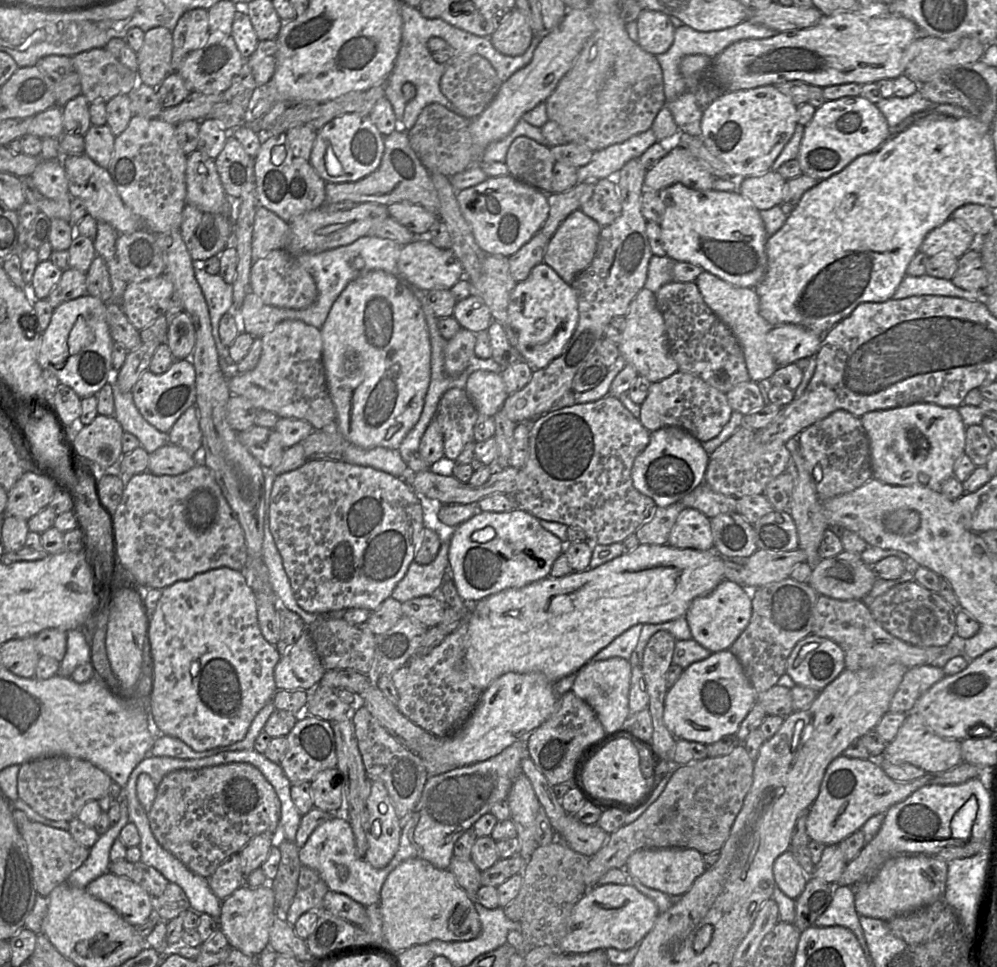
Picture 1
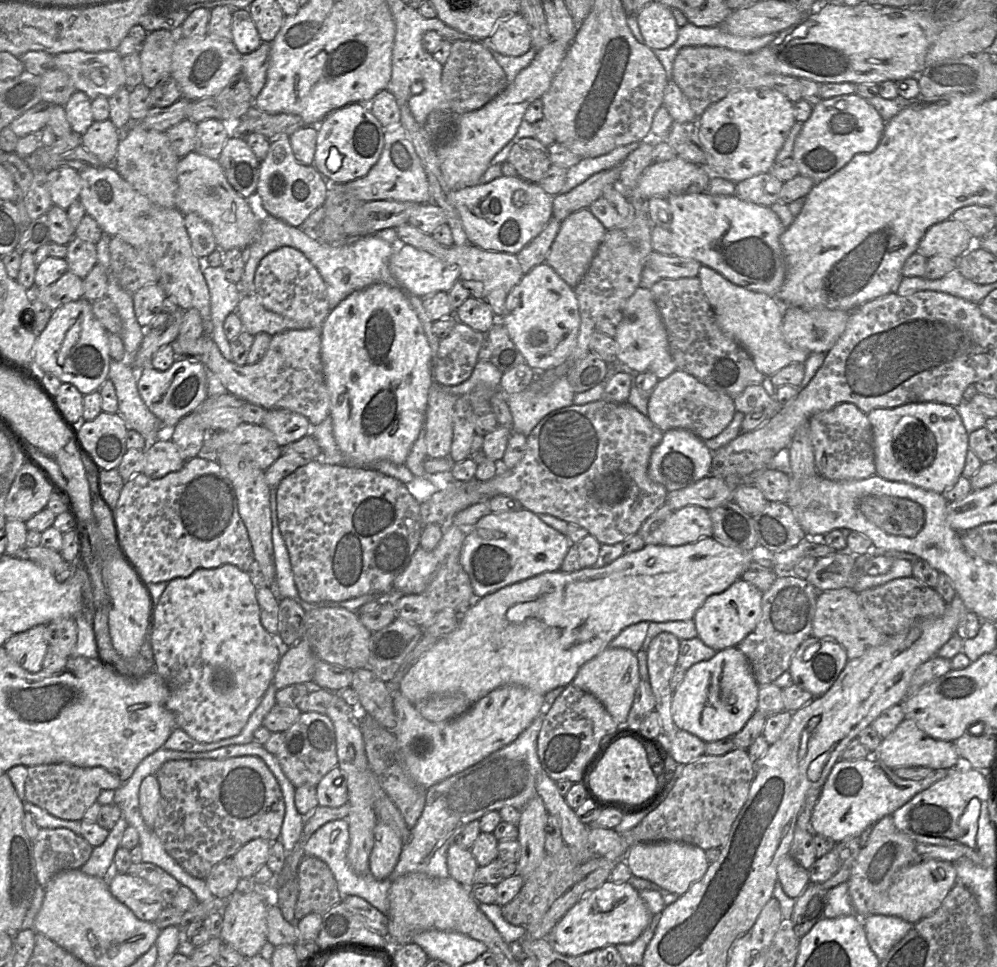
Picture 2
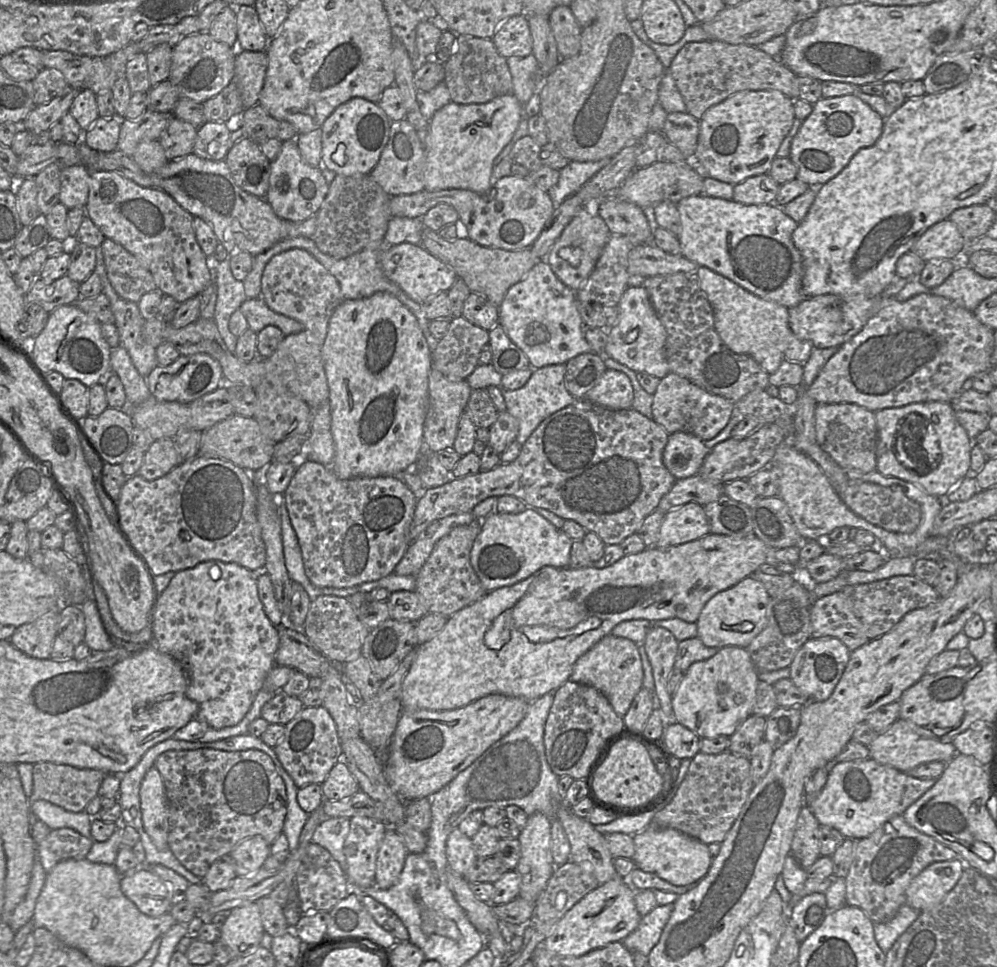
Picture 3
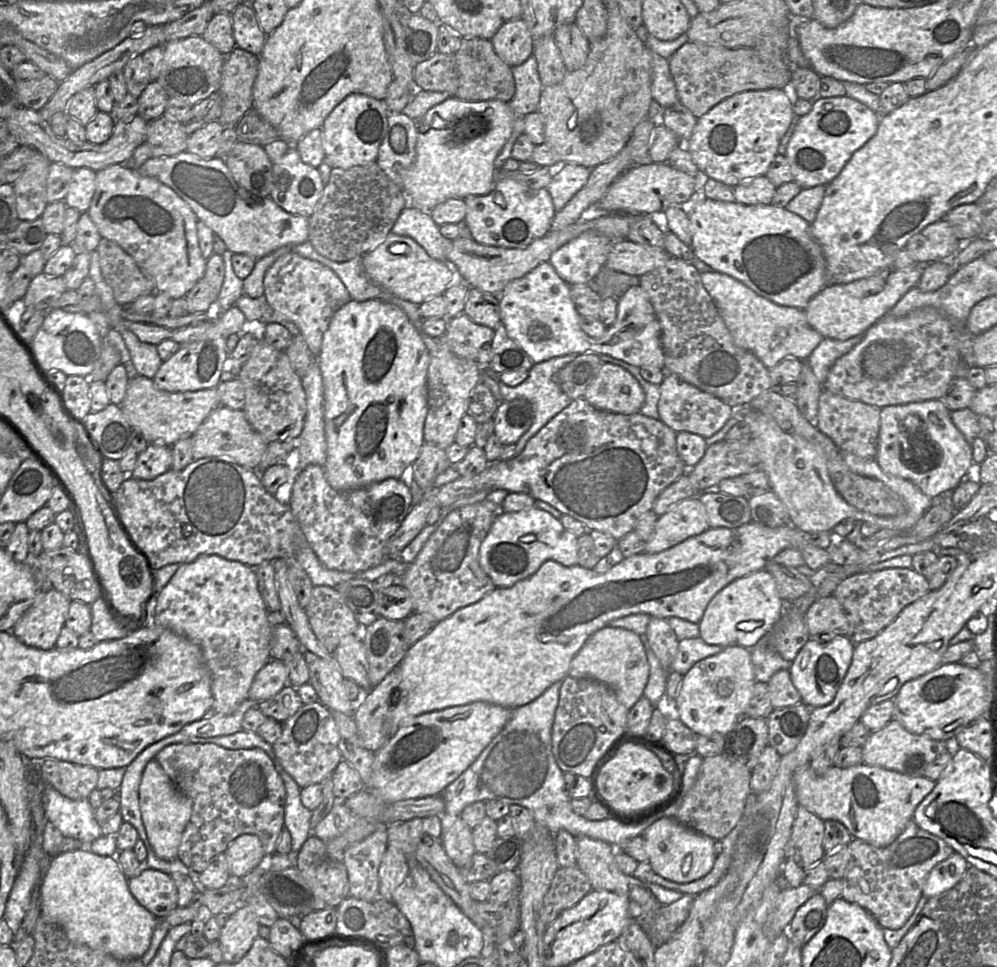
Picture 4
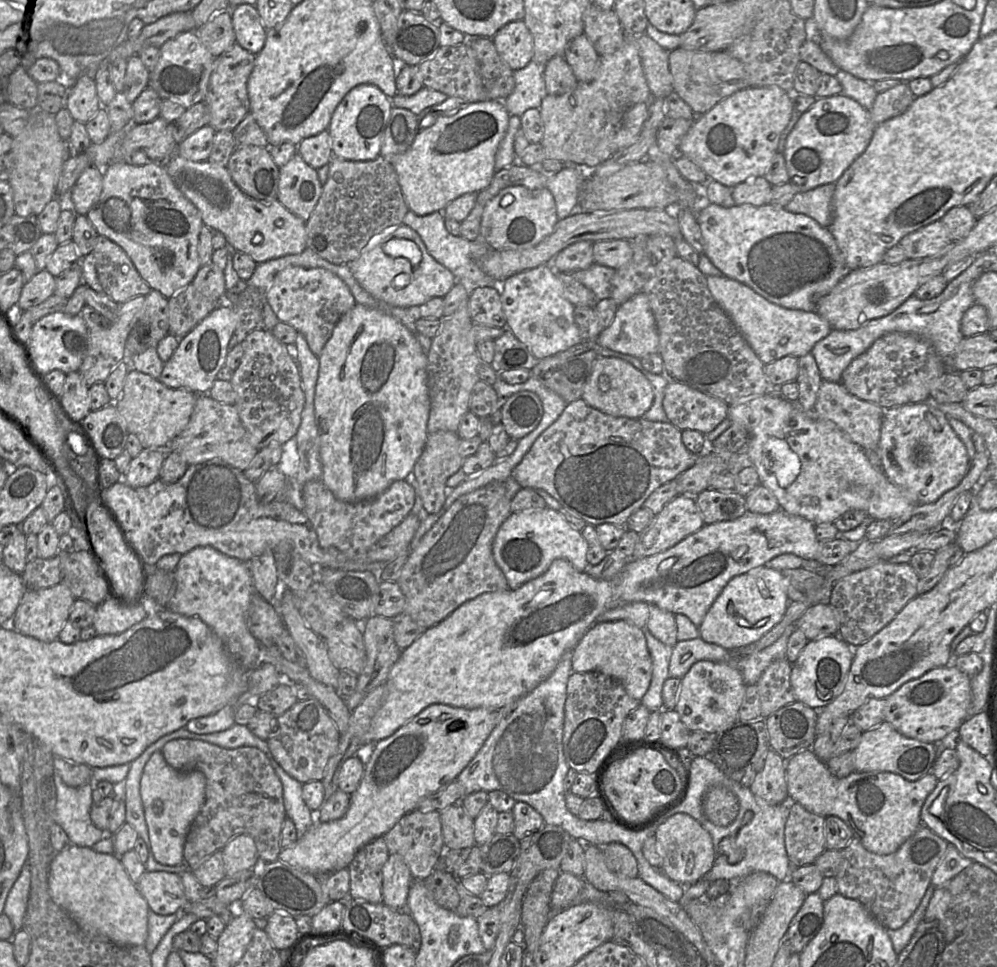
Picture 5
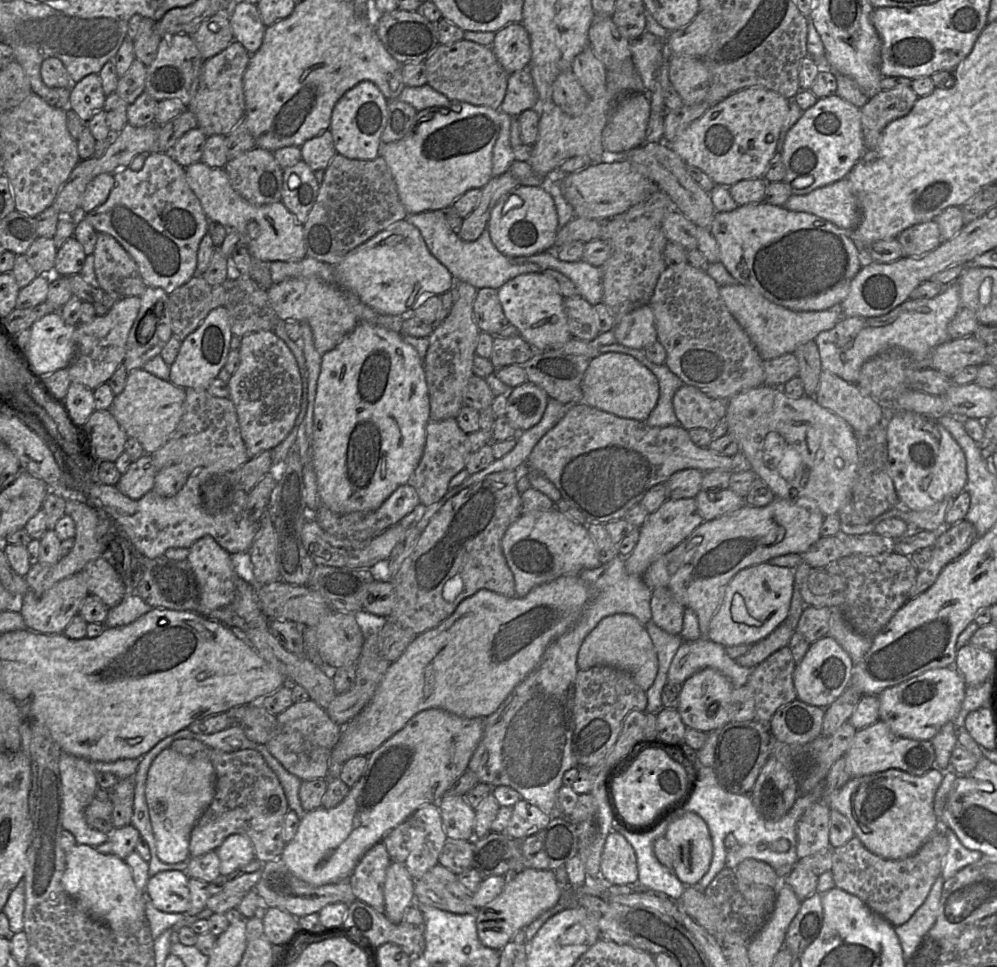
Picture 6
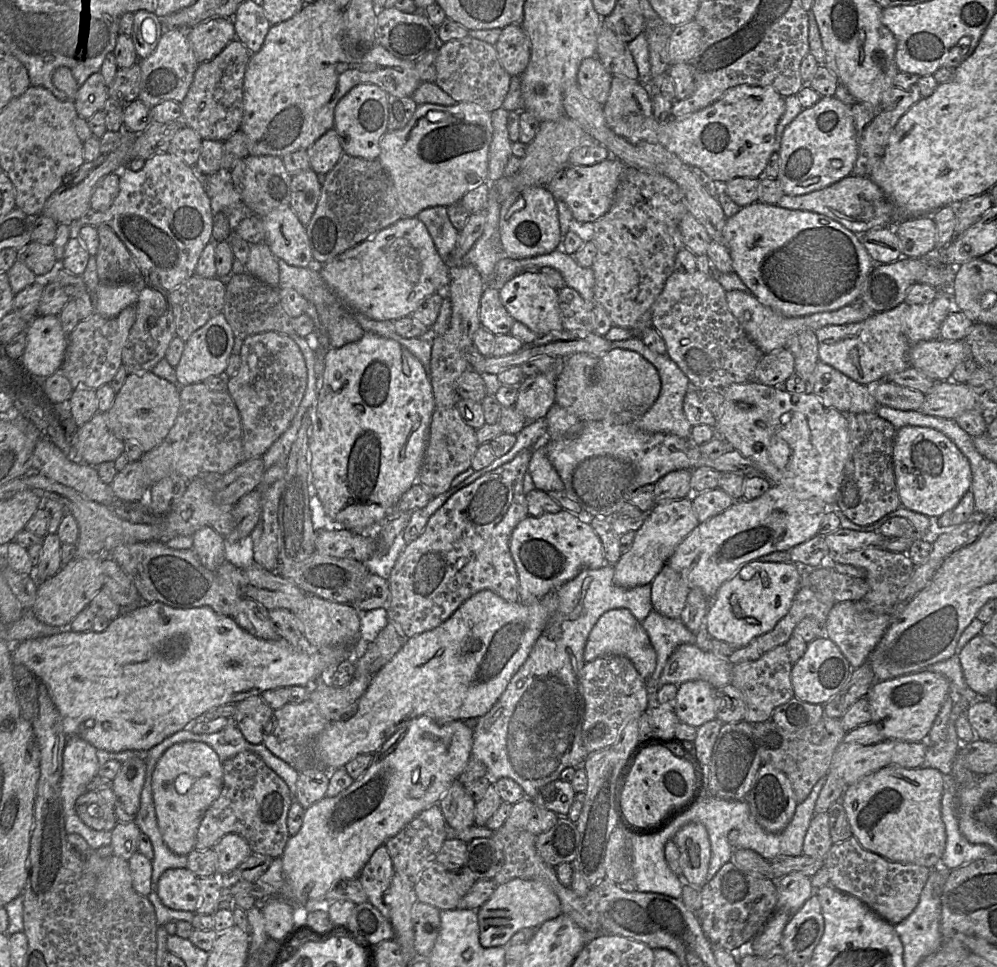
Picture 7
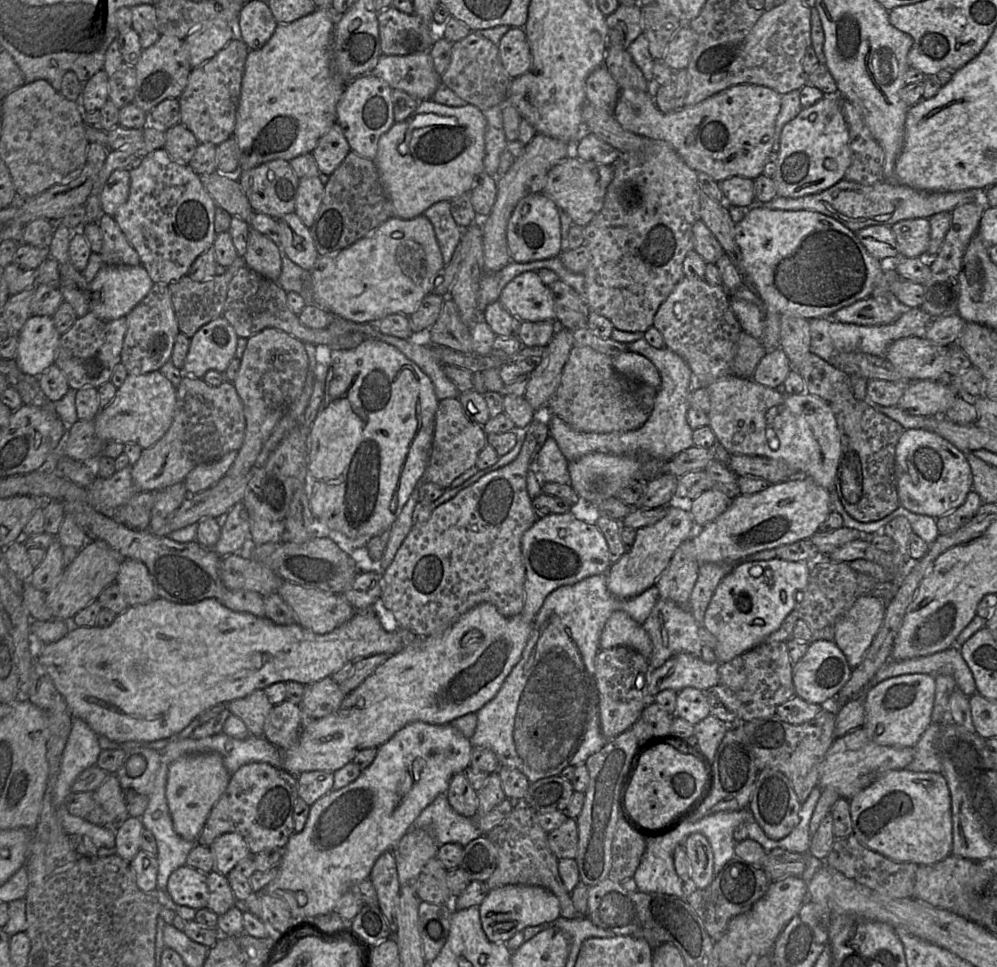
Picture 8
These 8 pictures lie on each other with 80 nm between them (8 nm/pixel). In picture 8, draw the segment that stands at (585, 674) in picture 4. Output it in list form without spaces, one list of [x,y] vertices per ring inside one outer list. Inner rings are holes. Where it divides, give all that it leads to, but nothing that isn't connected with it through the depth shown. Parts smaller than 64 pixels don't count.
[[[614,611],[607,619],[600,636],[600,650],[627,646],[649,661],[653,643],[643,625],[632,619],[625,611]]]

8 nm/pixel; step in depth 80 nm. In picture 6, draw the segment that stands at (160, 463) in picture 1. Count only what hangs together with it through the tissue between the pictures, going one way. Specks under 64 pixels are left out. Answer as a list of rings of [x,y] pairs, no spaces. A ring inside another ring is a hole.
[[[144,453],[139,459],[130,463],[116,487],[125,496],[139,499],[153,489],[157,473],[151,455]]]

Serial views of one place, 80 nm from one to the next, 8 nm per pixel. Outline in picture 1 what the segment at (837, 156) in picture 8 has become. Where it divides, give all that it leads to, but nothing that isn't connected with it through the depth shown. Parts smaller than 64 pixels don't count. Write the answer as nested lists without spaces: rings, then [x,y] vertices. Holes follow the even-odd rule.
[[[859,95],[826,101],[816,108],[812,120],[804,128],[797,156],[802,175],[825,180],[842,171],[857,157],[876,150],[889,134],[890,127],[885,116],[868,99]]]

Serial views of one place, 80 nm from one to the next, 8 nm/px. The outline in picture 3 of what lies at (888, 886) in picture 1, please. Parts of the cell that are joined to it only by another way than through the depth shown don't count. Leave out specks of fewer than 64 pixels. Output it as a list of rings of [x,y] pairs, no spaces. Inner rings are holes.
[[[959,857],[930,864],[907,887],[905,904],[918,911],[935,906],[954,888],[966,867]]]

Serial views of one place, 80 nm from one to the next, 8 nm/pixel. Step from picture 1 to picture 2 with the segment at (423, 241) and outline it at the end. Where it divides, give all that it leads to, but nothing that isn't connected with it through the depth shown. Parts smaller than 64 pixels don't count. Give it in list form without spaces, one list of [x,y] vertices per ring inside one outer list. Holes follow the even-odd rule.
[[[404,244],[393,252],[389,269],[401,289],[420,298],[448,292],[460,278],[456,264],[447,263],[410,244]]]

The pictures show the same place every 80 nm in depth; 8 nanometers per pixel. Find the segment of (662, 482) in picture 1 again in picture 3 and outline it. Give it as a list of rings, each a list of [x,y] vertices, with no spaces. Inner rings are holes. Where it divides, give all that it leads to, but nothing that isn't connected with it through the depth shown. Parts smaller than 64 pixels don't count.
[[[685,432],[669,435],[663,451],[663,463],[676,480],[698,474],[708,449],[700,438]]]

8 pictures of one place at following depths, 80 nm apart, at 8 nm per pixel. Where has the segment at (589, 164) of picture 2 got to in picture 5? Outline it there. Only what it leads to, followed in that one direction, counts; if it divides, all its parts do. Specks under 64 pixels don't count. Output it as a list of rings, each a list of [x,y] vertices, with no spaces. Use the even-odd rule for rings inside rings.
[[[571,165],[548,175],[547,188],[554,196],[559,220],[576,210],[581,186],[586,178],[594,175],[595,169],[588,165]]]

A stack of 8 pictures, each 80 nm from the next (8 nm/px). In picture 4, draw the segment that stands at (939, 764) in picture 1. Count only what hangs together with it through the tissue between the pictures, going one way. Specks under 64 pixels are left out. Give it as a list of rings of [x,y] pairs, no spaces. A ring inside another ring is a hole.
[[[891,720],[881,730],[872,732],[862,747],[863,764],[893,770],[908,776],[922,776],[924,769],[940,754],[947,752],[945,741],[907,731],[898,721]]]

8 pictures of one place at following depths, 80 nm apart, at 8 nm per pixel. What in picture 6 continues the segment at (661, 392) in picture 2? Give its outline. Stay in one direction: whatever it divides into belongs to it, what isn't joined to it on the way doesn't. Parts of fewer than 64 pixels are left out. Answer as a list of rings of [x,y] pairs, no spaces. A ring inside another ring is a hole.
[[[682,385],[676,391],[673,408],[679,425],[686,430],[702,428],[712,431],[721,422],[714,409],[714,399],[693,386]]]

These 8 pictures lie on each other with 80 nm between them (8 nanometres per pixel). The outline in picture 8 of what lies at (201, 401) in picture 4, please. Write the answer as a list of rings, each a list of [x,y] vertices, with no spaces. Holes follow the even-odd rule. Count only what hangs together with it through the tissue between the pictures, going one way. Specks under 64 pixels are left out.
[[[159,371],[128,374],[112,402],[100,409],[94,419],[95,434],[102,442],[133,442],[147,449],[170,428],[176,407],[177,388]]]

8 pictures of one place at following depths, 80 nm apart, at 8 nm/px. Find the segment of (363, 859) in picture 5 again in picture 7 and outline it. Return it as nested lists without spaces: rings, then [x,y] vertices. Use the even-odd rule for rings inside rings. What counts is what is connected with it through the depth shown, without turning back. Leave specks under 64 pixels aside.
[[[385,845],[379,846],[361,870],[358,880],[367,894],[368,902],[390,920],[390,910],[384,901],[395,873],[392,859]]]

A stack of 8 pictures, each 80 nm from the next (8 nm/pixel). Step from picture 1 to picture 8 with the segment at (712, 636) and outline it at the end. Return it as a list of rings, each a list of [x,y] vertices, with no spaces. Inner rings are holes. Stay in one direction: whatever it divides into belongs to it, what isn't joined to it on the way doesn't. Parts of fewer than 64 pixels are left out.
[[[778,557],[770,560],[738,562],[718,584],[704,616],[704,627],[717,638],[714,651],[718,662],[728,662],[755,648],[776,631],[793,610],[799,594],[807,586],[810,571],[811,562],[787,561]]]

